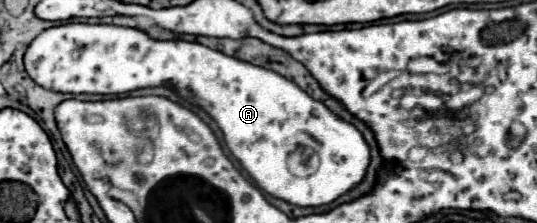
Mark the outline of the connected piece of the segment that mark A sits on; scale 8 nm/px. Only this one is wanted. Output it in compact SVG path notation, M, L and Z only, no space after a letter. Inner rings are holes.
M70 22L44 30L34 38L24 54L28 76L46 90L70 94L124 94L148 86L170 84L178 92L188 92L188 102L204 108L222 128L226 146L238 158L242 169L256 186L270 196L282 198L296 206L322 206L336 200L340 194L356 186L370 162L370 148L362 134L348 122L336 118L322 102L314 102L304 90L294 86L288 78L272 70L242 62L218 50L186 40L154 40L144 30L114 26L114 24L86 24ZM304 146L306 159L318 155L319 167L309 177L296 178L286 168L286 158L296 148Z

